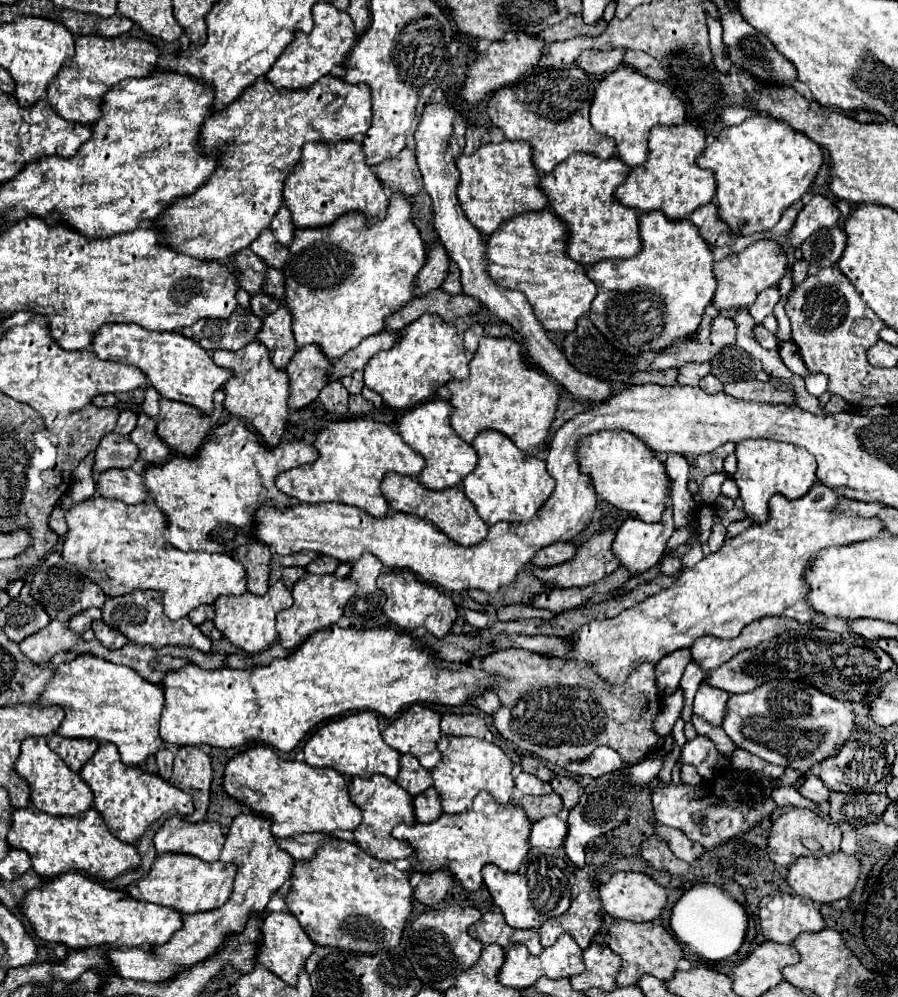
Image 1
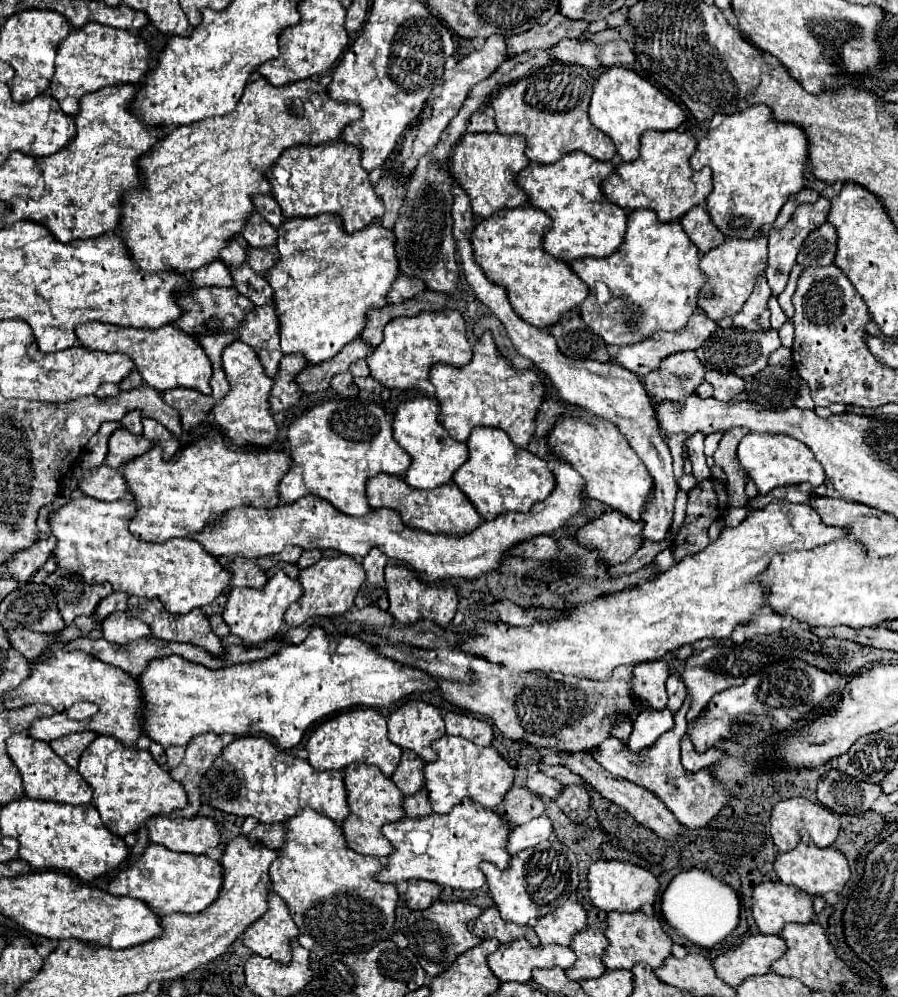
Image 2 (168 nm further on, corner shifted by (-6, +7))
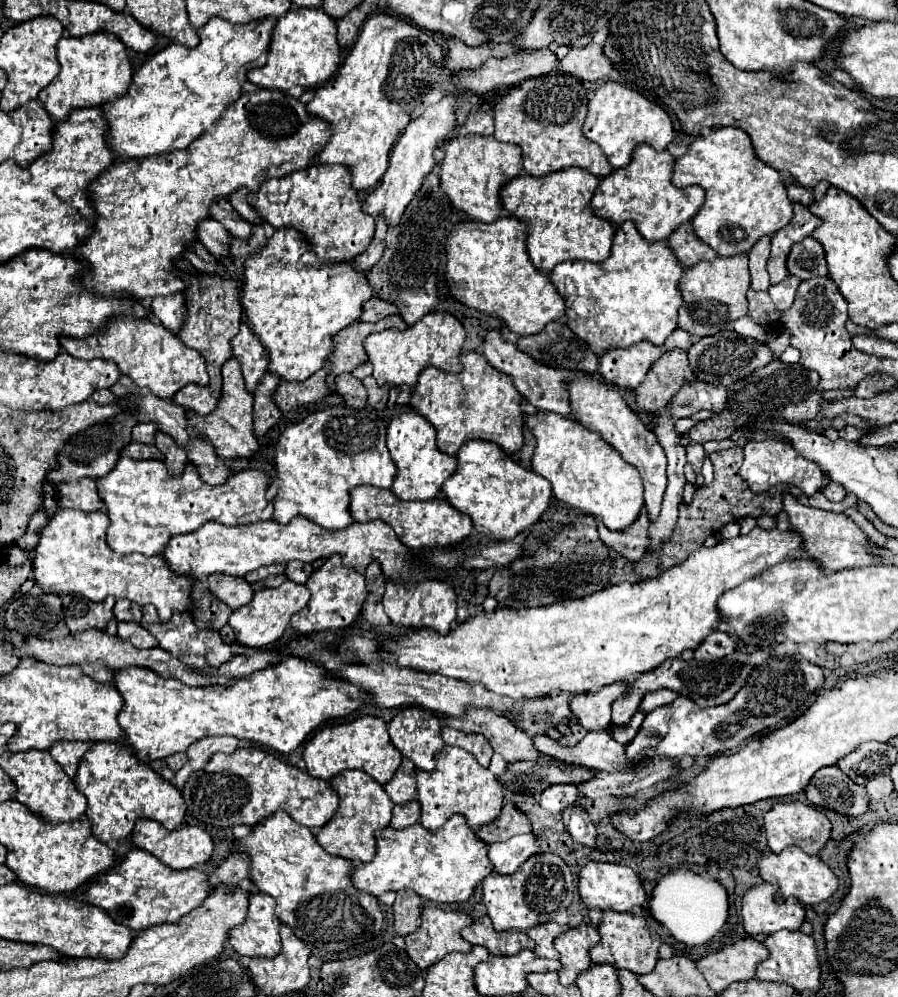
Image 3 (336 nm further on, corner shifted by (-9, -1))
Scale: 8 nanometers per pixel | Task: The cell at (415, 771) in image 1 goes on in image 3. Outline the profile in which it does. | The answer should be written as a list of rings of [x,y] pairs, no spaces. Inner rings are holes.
[[[403,758],[401,766],[397,768],[393,780],[389,780],[383,788],[385,792],[389,794],[389,798],[395,802],[395,804],[403,804],[403,802],[411,802],[415,800],[417,792],[415,792],[415,766],[411,760]]]

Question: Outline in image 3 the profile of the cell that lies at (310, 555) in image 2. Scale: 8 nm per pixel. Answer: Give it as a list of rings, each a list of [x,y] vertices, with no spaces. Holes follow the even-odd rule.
[[[289,562],[285,568],[285,576],[297,584],[305,584],[311,572],[313,572],[311,564],[303,564],[303,562]]]

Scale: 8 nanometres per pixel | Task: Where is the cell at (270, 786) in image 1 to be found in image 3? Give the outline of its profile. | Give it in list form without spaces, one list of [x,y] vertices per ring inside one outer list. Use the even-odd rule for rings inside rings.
[[[237,748],[233,754],[213,754],[207,762],[205,768],[193,772],[189,780],[185,782],[181,796],[187,804],[187,812],[203,822],[203,824],[213,824],[213,826],[237,826],[237,824],[247,824],[253,826],[257,822],[263,822],[269,818],[275,810],[285,810],[297,824],[307,826],[307,828],[321,828],[329,818],[333,818],[339,798],[333,794],[331,786],[325,780],[311,778],[307,772],[301,772],[295,766],[289,766],[275,758],[269,752],[263,750],[251,750],[247,752],[245,748]]]

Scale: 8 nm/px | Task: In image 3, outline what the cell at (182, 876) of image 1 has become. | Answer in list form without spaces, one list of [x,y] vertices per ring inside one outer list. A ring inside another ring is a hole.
[[[133,848],[127,856],[115,864],[111,870],[95,876],[85,890],[85,902],[103,908],[115,922],[131,928],[145,930],[147,926],[179,922],[181,916],[189,914],[209,896],[209,882],[201,870],[173,870],[157,858],[149,856],[145,850]]]

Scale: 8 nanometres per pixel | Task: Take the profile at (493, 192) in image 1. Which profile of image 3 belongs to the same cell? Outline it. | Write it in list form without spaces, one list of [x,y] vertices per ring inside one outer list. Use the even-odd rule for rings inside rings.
[[[457,136],[443,144],[443,160],[439,162],[441,190],[449,196],[451,204],[457,210],[463,210],[471,220],[493,222],[501,216],[499,188],[511,178],[519,176],[521,166],[521,148],[513,144],[497,142],[493,136]]]

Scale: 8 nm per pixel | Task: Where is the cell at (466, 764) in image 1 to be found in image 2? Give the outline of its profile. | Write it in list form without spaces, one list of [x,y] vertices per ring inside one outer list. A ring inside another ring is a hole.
[[[442,736],[440,740],[434,742],[434,752],[438,754],[436,762],[430,762],[424,766],[424,774],[426,774],[426,790],[430,792],[430,800],[432,800],[432,808],[438,814],[448,814],[462,798],[472,798],[476,802],[480,802],[482,806],[494,810],[506,796],[506,792],[512,788],[514,782],[514,768],[504,760],[504,756],[492,748],[492,746],[478,746],[462,736]]]

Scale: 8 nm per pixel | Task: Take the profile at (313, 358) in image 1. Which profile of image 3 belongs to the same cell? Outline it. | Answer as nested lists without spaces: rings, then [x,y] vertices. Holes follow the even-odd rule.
[[[265,374],[253,392],[253,432],[257,436],[263,436],[283,416],[277,406],[273,406],[273,390],[277,388],[277,382],[275,374]]]

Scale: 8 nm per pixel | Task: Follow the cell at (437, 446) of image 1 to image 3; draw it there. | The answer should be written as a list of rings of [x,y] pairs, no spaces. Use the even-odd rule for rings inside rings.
[[[405,412],[389,422],[387,448],[391,460],[397,466],[391,492],[399,500],[433,500],[439,494],[443,482],[449,478],[449,474],[453,474],[453,470],[457,468],[457,460],[453,456],[441,454],[437,450],[433,426],[429,426],[429,422],[417,412]]]

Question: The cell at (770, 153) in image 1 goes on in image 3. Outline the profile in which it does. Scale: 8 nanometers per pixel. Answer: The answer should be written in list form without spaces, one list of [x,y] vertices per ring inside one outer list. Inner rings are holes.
[[[727,126],[709,136],[699,136],[683,156],[675,158],[671,180],[679,188],[697,184],[705,190],[705,202],[691,226],[695,236],[719,256],[749,252],[761,236],[775,234],[793,218],[793,204],[787,198],[787,188],[779,182],[779,172],[755,158],[749,136],[741,128]]]

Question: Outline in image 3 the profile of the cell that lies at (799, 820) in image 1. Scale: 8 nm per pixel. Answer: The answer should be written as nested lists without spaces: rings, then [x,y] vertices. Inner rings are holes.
[[[779,802],[775,804],[767,814],[765,814],[765,834],[767,834],[767,844],[773,852],[783,850],[785,846],[799,846],[801,850],[805,850],[807,854],[817,854],[825,842],[829,840],[831,834],[831,822],[827,820],[827,816],[803,802]]]

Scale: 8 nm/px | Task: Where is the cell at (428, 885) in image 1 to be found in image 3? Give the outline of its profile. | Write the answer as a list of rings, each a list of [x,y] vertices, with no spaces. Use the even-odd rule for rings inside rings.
[[[411,890],[397,892],[397,898],[391,908],[393,908],[393,926],[399,936],[407,936],[419,928],[421,898],[417,898],[417,894],[413,894]]]

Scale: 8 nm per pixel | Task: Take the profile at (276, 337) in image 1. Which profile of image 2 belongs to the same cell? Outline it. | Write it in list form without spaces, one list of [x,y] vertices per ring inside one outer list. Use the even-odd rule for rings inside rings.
[[[274,306],[254,308],[254,312],[250,312],[246,322],[238,328],[238,338],[258,350],[266,374],[278,374],[284,354],[280,350],[280,320]]]

